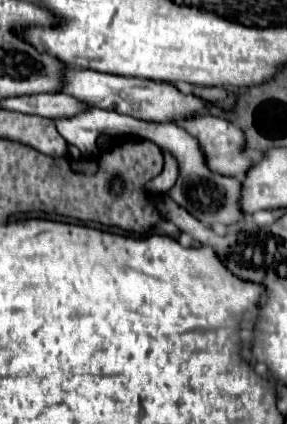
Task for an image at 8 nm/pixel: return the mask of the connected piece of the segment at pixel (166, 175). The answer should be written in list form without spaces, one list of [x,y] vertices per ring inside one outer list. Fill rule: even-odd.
[[[165,152],[163,156],[165,156],[165,170],[163,170],[155,180],[151,180],[151,182],[147,184],[147,190],[159,192],[159,194],[165,194],[165,192],[177,182],[177,174],[179,174],[175,158],[173,158],[169,152]]]

